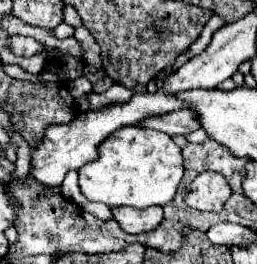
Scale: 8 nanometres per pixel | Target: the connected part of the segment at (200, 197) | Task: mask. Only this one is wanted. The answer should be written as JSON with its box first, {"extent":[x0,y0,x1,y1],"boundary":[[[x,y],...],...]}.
{"extent":[185,172,231,212],"boundary":[[[201,172],[191,184],[185,204],[195,210],[221,212],[229,196],[231,196],[231,188],[225,176],[221,176],[219,172]]]}

